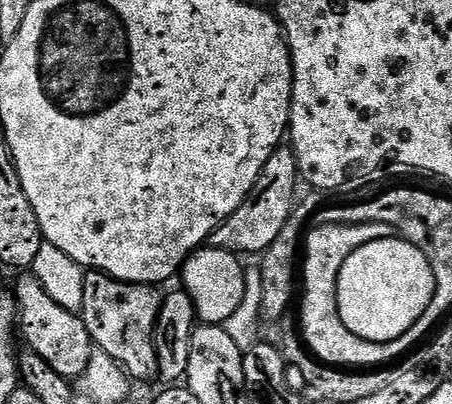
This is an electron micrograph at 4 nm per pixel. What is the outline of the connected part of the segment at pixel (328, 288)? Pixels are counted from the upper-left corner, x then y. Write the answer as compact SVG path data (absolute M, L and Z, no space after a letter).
M328 223L322 228L311 229L312 227L310 227L303 236L305 265L302 263L299 268L299 304L301 300L299 328L308 332L313 349L315 352L321 353L321 357L324 357L325 361L345 361L353 367L361 367L370 363L376 363L379 366L388 365L397 360L393 352L397 353L399 358L404 357L409 352L405 344L412 349L414 343L401 339L401 344L395 344L393 341L376 344L351 334L351 330L347 330L347 326L343 326L343 318L339 314L337 283L339 274L343 270L343 262L347 262L347 258L351 258L351 254L355 254L355 250L367 246L367 242L372 240L390 239L394 235L393 228L386 224Z

